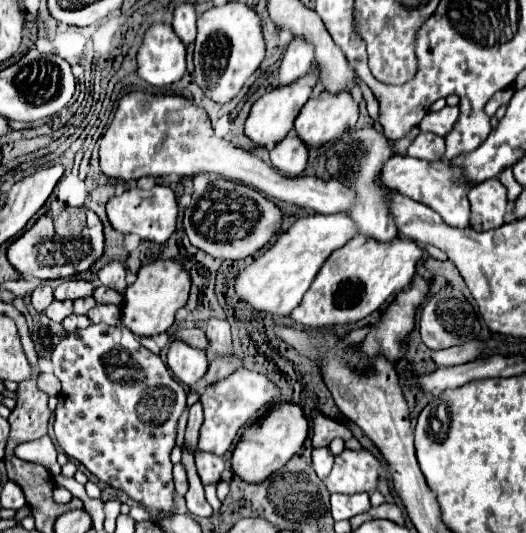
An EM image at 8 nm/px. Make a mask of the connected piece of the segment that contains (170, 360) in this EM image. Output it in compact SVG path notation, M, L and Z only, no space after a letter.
M171 344L167 352L167 366L179 382L193 386L207 372L207 356L203 350L191 348L187 344Z

